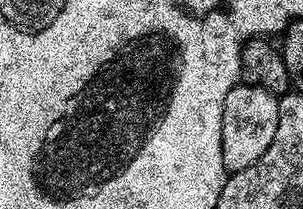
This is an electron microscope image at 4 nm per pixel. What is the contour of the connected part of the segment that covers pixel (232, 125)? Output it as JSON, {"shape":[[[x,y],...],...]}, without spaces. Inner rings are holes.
{"shape":[[[237,82],[232,92],[226,94],[226,102],[222,110],[222,162],[229,173],[246,170],[246,166],[254,166],[258,158],[274,142],[274,133],[278,130],[278,96],[270,90],[256,85]]]}

